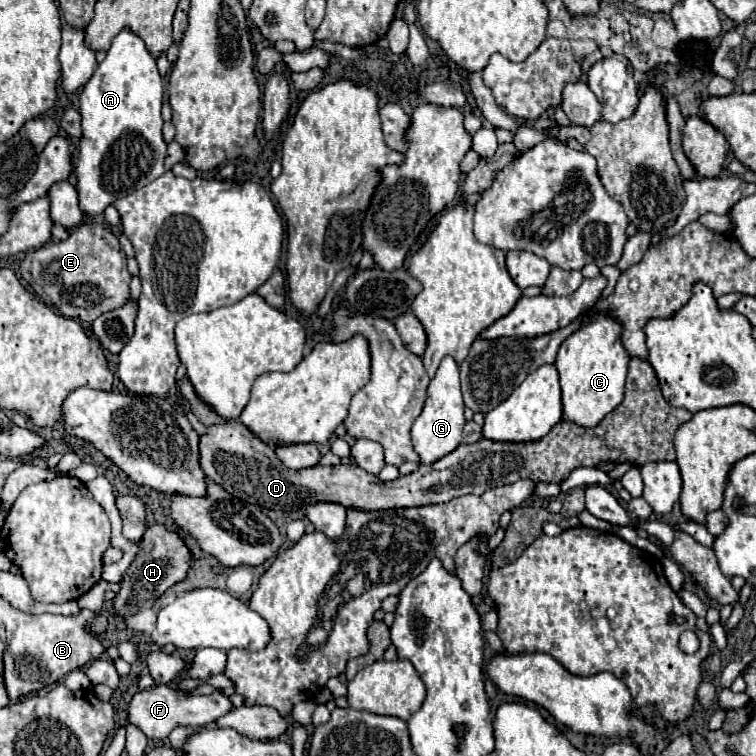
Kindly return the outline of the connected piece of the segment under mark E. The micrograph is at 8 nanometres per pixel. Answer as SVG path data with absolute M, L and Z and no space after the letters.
M82 223L70 229L70 237L58 243L48 243L20 263L20 277L32 285L34 293L56 307L64 317L92 323L102 313L120 309L130 299L130 279L126 269L126 253L118 237L104 225Z

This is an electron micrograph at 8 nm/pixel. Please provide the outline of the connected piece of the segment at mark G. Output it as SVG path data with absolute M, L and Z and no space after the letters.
M446 357L440 363L434 379L430 381L426 405L424 405L420 417L412 425L412 445L420 457L420 465L430 465L430 463L442 459L444 455L452 453L462 443L464 423L466 423L466 419L464 419L464 401L462 401L462 393L460 393L460 371L458 371L458 365L454 363L454 359Z

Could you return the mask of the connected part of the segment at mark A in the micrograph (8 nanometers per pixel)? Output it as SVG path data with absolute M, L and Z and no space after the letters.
M130 31L114 37L106 59L80 93L82 139L78 145L76 191L86 217L98 217L120 197L166 173L166 141L162 137L162 79L144 41Z

